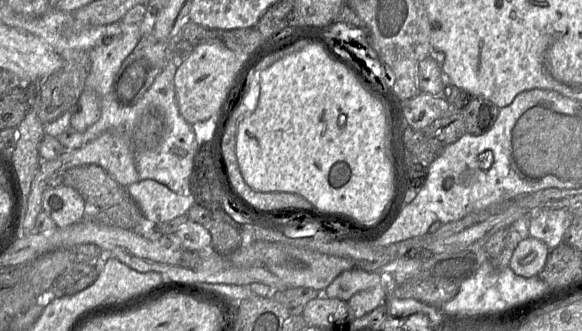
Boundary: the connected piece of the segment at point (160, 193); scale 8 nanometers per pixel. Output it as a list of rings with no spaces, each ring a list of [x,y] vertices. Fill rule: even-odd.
[[[140,179],[138,182],[130,184],[126,188],[126,192],[128,196],[137,204],[142,215],[145,218],[145,222],[151,225],[157,225],[166,221],[170,221],[180,215],[187,214],[188,210],[195,204],[195,199],[191,195],[191,187],[189,188],[190,194],[187,196],[179,195],[172,190],[170,190],[167,186],[150,179]]]

